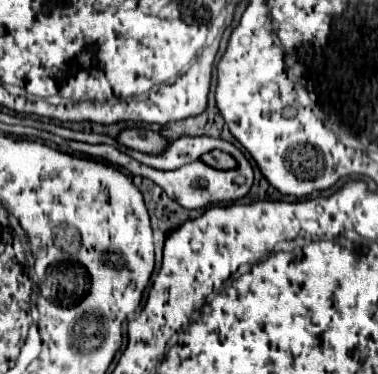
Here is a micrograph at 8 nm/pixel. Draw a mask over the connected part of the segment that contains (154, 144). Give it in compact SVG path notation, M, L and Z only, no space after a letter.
M145 128L123 130L121 136L119 136L119 142L125 144L127 148L133 148L133 150L139 150L139 152L145 152L145 154L163 154L163 150L169 144L167 138L163 138L157 132L145 130Z

